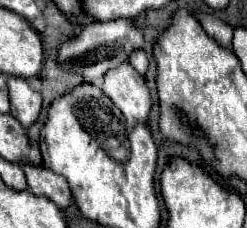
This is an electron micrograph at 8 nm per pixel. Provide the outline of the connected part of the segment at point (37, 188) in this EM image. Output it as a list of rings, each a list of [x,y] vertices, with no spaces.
[[[21,165],[25,175],[27,175],[27,189],[33,193],[33,195],[43,195],[43,197],[49,197],[55,205],[59,205],[61,209],[73,205],[73,195],[71,195],[71,189],[67,185],[67,181],[45,169],[45,167],[31,167],[31,165]]]

